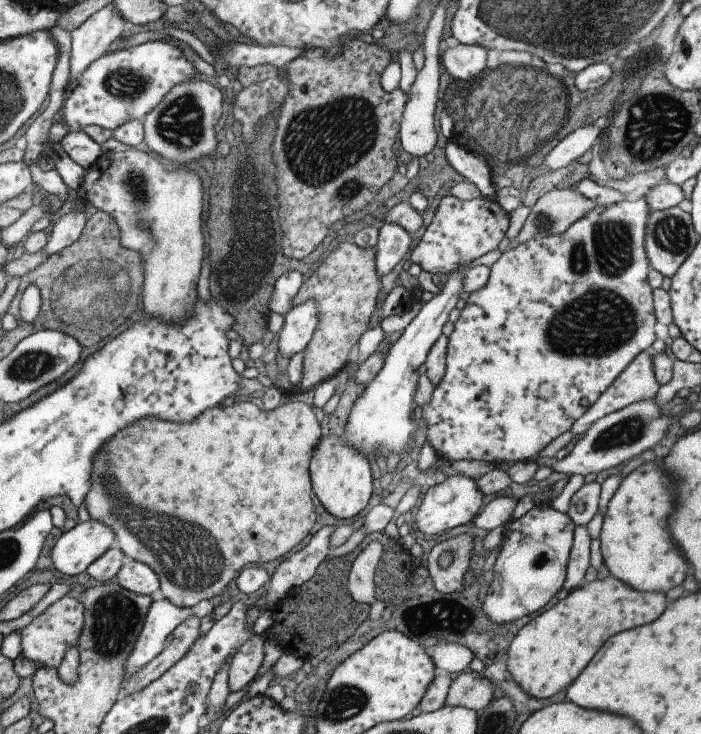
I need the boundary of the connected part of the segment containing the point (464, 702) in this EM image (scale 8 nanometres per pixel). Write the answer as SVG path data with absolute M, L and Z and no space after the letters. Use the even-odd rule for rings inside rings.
M466 670L453 676L446 704L480 710L492 702L494 684L481 673Z

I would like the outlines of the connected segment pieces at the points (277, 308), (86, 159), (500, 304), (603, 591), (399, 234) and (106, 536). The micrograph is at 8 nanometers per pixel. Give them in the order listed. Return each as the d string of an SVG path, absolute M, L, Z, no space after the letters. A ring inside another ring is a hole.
M288 270L274 283L268 307L270 311L285 315L293 306L302 286L302 275L299 271Z
M82 130L69 132L59 144L84 170L91 168L91 164L103 154L100 145Z
M642 197L634 202L620 201L607 207L594 207L562 234L535 238L525 243L514 243L491 266L491 273L484 288L466 297L466 306L454 323L454 330L447 340L445 375L433 390L432 400L421 403L418 417L428 422L427 439L438 457L451 462L477 460L499 466L506 460L530 461L560 434L571 430L572 425L600 398L601 394L622 374L622 371L641 353L651 351L655 341L655 308L653 288L647 279L650 263L645 251L645 232L652 212Z
M612 575L596 579L577 589L571 590L566 599L544 610L536 618L525 624L512 639L508 647L508 668L514 680L531 696L547 699L560 694L578 678L578 674L588 666L592 656L604 646L608 638L622 630L630 630L648 622L654 622L666 610L666 594L656 591L639 591L625 585Z
M384 223L379 229L375 246L375 265L379 276L388 274L399 262L402 254L407 253L413 243L408 231L396 223Z
M90 519L63 532L51 550L52 564L56 570L76 577L115 546L115 532L104 523Z

